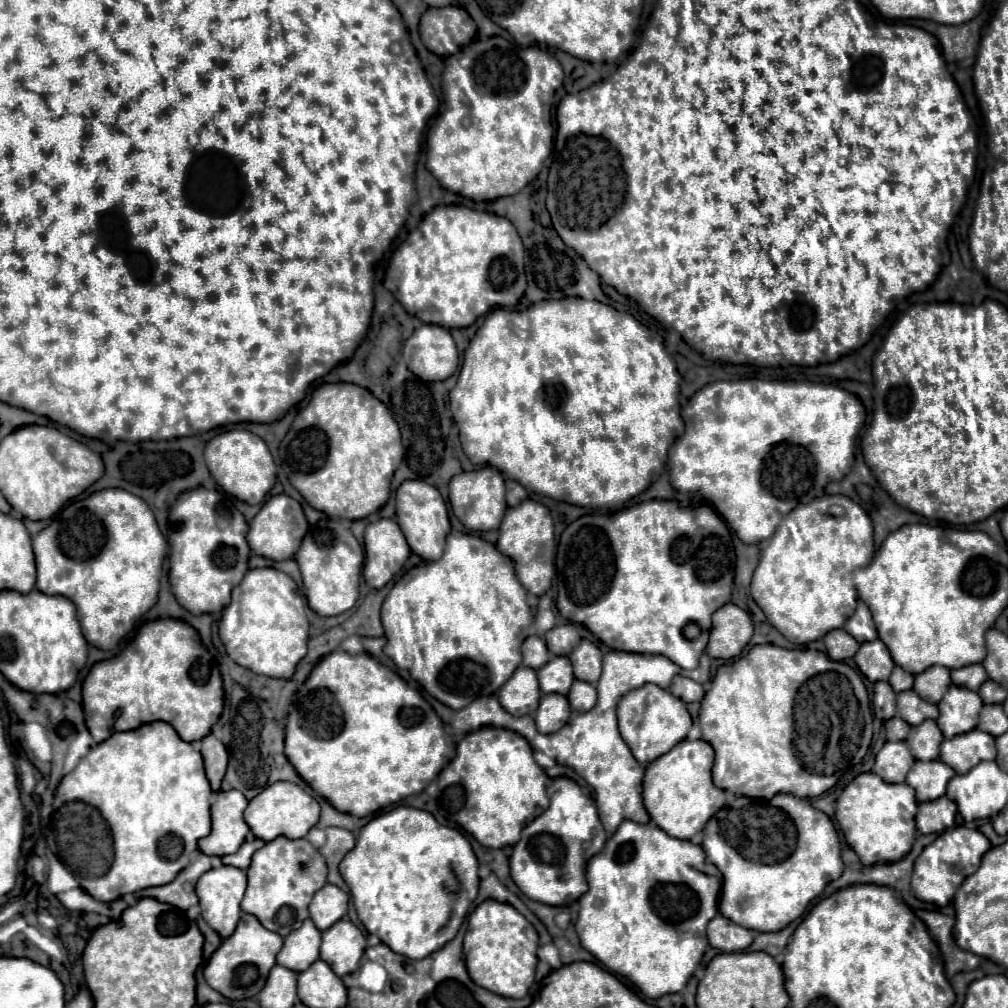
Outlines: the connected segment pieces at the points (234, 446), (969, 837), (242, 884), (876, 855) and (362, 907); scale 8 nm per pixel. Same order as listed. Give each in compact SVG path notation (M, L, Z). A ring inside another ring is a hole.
M244 429L224 431L210 439L204 449L204 461L210 475L224 491L248 505L262 503L276 481L276 467L268 445L258 435Z
M956 827L956 829L950 829L942 835L938 835L938 839L934 843L930 843L914 863L914 873L912 873L912 891L914 891L914 895L920 901L934 903L938 907L948 905L952 901L954 891L958 889L958 885L968 875L976 873L976 869L980 867L982 855L990 847L992 847L990 841L978 829Z
M218 867L206 871L196 885L204 921L222 937L230 937L240 919L240 901L246 891L246 871Z
M862 773L846 785L836 803L836 821L846 843L856 851L864 865L894 863L906 857L916 839L916 797L906 783L884 783L876 773Z
M394 807L392 811L386 811L386 813L376 815L374 819L370 819L370 821L362 827L362 831L360 831L360 835L358 835L358 841L356 841L356 847L342 859L342 863L340 863L340 873L342 873L342 877L344 877L346 885L348 885L351 900L353 901L354 907L356 907L356 911L358 911L360 922L366 927L366 932L368 934L378 935L380 941L386 943L394 953L400 953L400 955L404 955L404 957L408 957L408 959L424 959L424 957L428 957L430 953L442 949L448 941L452 941L452 939L456 937L456 933L458 933L458 929L460 929L460 925L462 925L462 921L464 921L464 917L466 917L466 913L468 913L470 903L472 903L472 901L476 899L476 895L478 895L478 883L480 883L480 879L478 879L478 859L476 859L476 855L474 855L472 845L468 843L468 839L466 839L458 829L440 825L440 823L432 817L432 813L422 811L422 809L414 809L414 807ZM444 927L446 927L446 937L440 937L440 931L442 931Z

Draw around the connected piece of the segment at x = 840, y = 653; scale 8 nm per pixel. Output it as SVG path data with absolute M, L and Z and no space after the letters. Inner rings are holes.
M834 629L828 635L824 635L824 645L828 651L828 657L834 661L852 659L860 647L860 643L848 635L844 629Z

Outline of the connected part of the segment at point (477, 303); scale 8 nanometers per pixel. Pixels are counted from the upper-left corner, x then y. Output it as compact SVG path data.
M462 205L434 207L406 237L406 241L394 250L384 285L410 315L424 323L446 329L470 327L478 317L486 315L494 307L514 307L524 295L524 245L516 233L516 227L512 237L512 223L504 217L486 211L474 211Z

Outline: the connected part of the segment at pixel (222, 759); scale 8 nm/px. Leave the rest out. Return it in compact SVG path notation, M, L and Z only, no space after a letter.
M212 733L206 735L200 743L202 743L202 757L204 757L204 767L206 767L206 777L210 781L210 787L212 791L220 791L220 783L228 765L226 747Z

